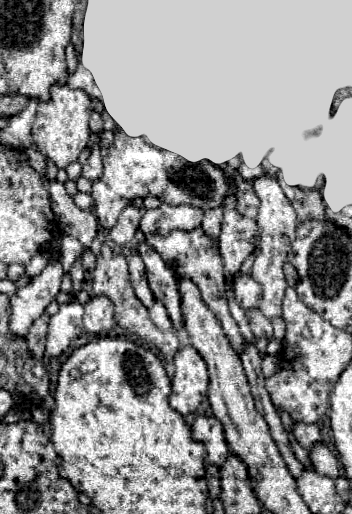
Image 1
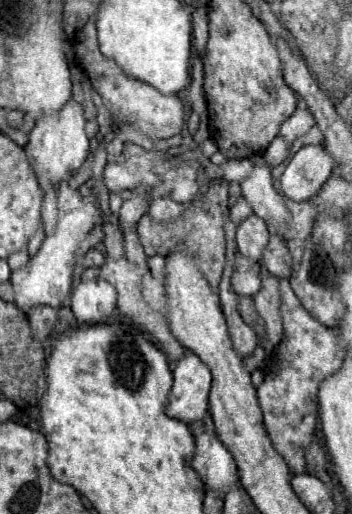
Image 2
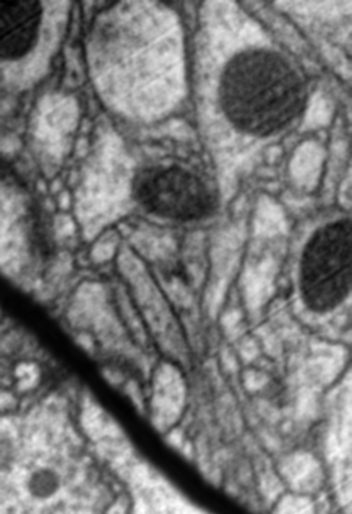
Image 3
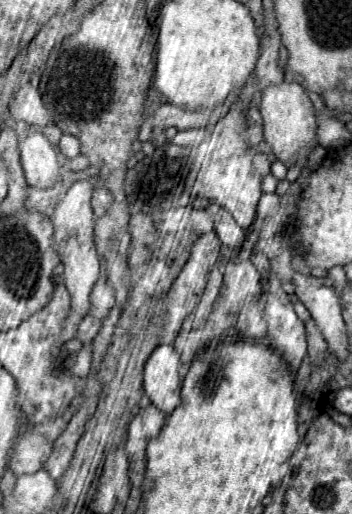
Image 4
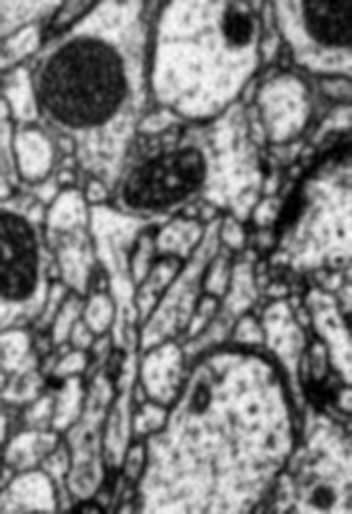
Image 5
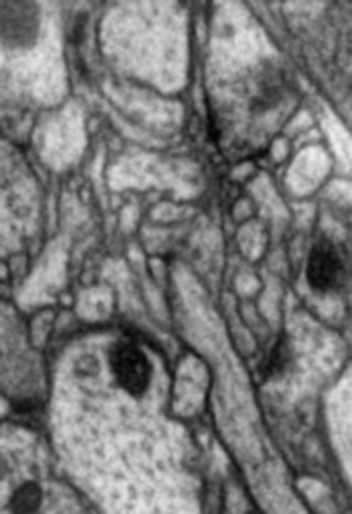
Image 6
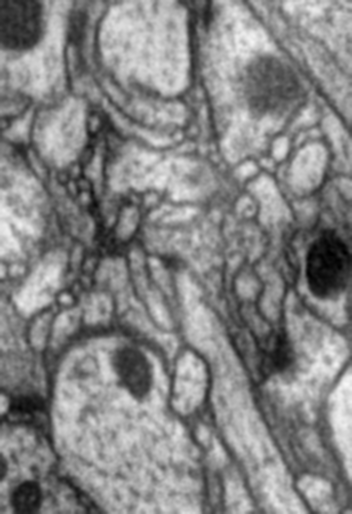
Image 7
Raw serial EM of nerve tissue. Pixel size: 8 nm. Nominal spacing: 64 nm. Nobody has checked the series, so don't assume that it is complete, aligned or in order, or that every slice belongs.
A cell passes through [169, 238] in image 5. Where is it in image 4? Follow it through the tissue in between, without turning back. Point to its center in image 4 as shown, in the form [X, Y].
[187, 226]

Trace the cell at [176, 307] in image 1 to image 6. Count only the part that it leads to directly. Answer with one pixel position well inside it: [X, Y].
[158, 267]

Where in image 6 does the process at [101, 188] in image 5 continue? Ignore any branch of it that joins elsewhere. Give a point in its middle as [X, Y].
[243, 209]

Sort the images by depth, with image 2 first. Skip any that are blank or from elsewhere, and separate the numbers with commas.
2, 6, 7, 1, 4, 3, 5

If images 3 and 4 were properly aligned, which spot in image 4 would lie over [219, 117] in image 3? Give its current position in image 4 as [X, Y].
[122, 108]

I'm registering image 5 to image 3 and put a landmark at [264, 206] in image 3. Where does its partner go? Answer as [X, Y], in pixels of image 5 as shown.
[77, 196]

